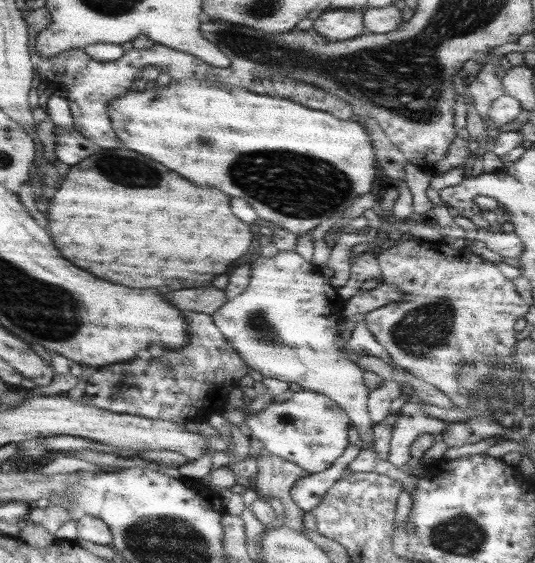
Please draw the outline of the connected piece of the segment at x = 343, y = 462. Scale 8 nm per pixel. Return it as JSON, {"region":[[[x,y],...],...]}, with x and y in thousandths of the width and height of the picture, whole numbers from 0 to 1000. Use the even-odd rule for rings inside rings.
{"region":[[[650,790],[643,803],[613,829],[607,837],[572,842],[542,865],[540,877],[550,897],[566,909],[576,909],[587,897],[594,897],[607,872],[637,847],[650,822],[669,806],[671,796],[662,790]]]}

